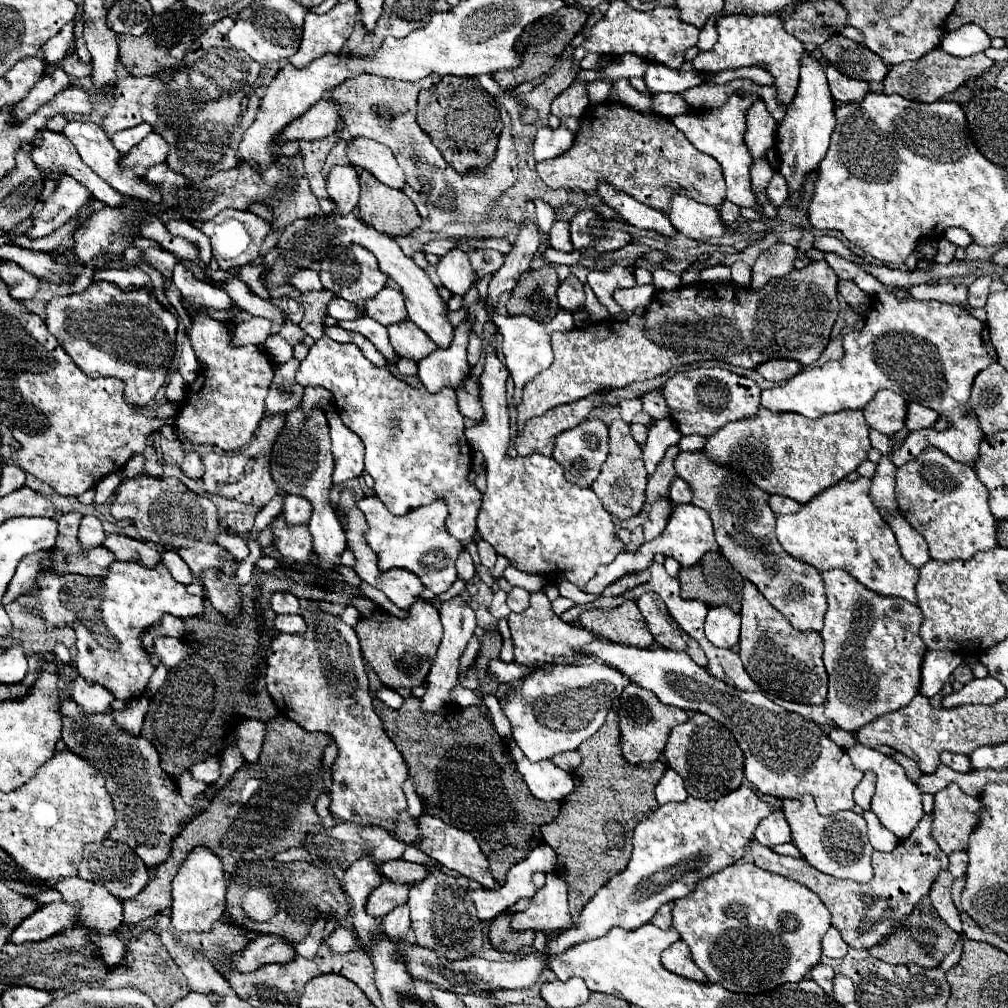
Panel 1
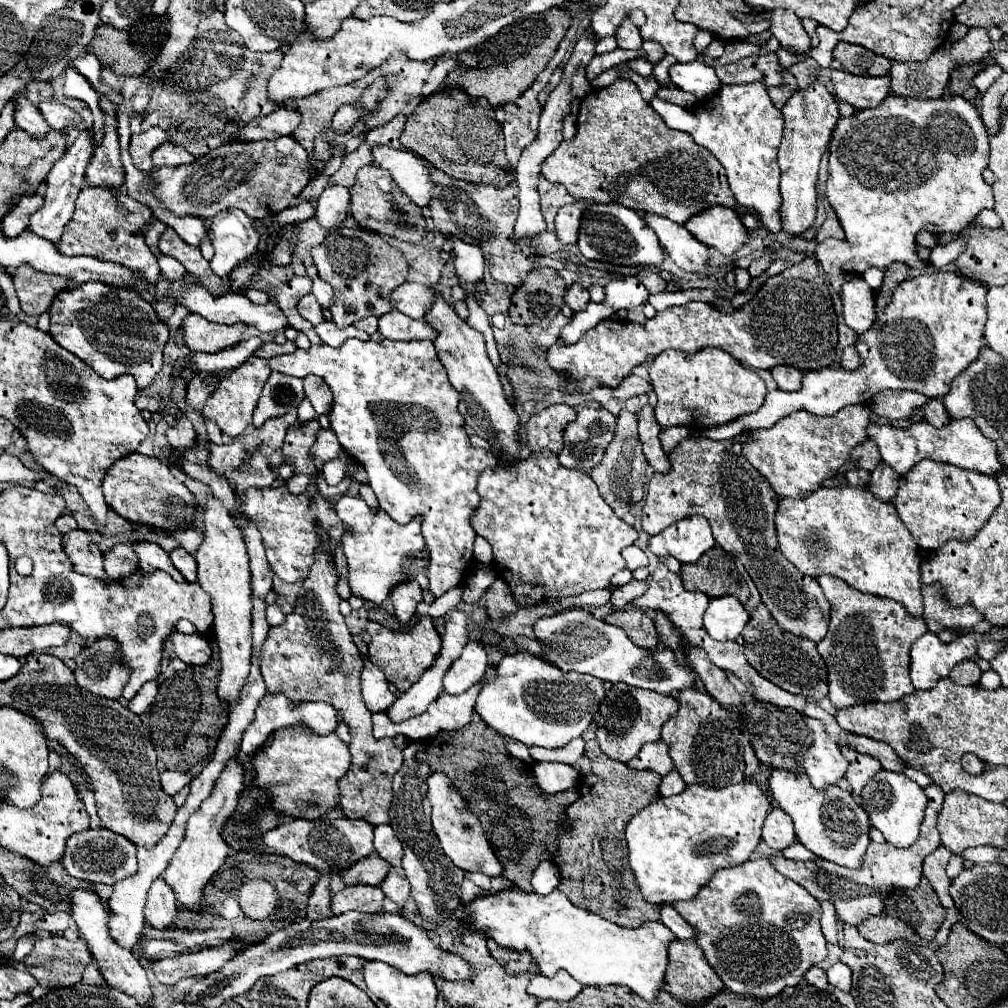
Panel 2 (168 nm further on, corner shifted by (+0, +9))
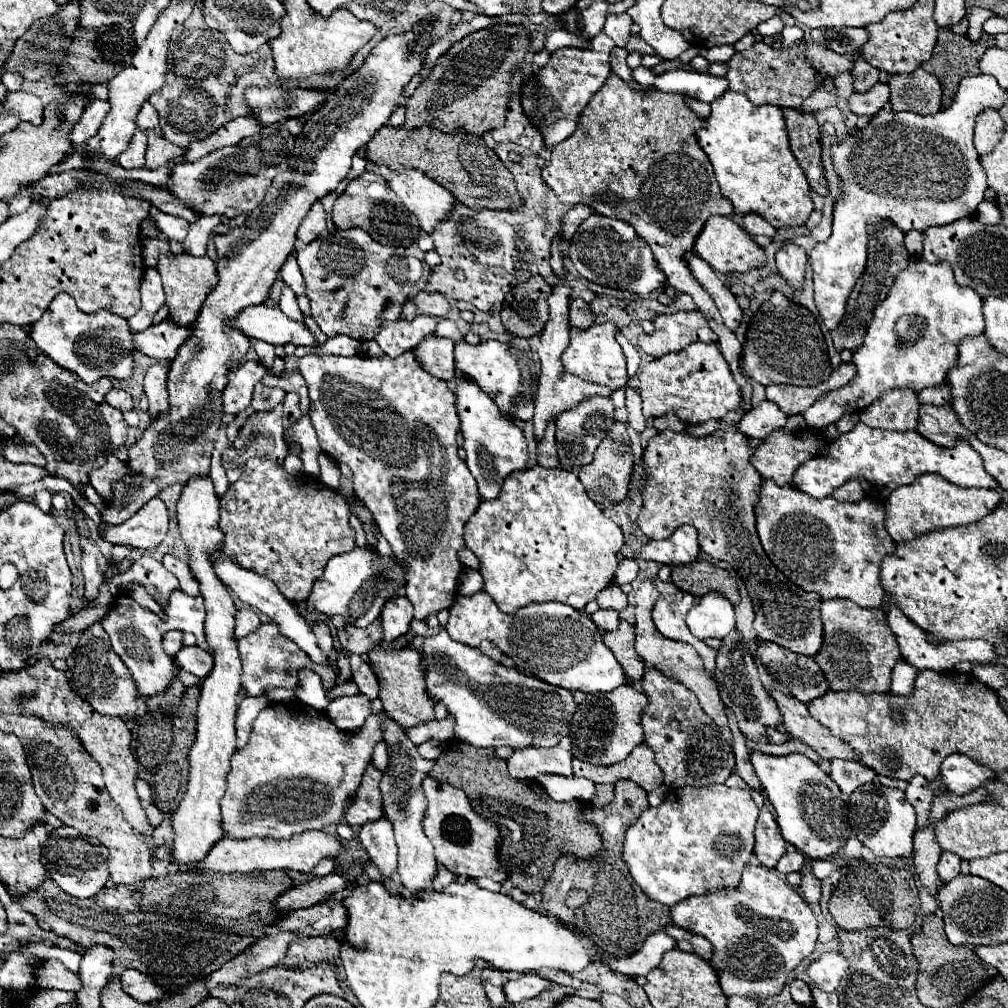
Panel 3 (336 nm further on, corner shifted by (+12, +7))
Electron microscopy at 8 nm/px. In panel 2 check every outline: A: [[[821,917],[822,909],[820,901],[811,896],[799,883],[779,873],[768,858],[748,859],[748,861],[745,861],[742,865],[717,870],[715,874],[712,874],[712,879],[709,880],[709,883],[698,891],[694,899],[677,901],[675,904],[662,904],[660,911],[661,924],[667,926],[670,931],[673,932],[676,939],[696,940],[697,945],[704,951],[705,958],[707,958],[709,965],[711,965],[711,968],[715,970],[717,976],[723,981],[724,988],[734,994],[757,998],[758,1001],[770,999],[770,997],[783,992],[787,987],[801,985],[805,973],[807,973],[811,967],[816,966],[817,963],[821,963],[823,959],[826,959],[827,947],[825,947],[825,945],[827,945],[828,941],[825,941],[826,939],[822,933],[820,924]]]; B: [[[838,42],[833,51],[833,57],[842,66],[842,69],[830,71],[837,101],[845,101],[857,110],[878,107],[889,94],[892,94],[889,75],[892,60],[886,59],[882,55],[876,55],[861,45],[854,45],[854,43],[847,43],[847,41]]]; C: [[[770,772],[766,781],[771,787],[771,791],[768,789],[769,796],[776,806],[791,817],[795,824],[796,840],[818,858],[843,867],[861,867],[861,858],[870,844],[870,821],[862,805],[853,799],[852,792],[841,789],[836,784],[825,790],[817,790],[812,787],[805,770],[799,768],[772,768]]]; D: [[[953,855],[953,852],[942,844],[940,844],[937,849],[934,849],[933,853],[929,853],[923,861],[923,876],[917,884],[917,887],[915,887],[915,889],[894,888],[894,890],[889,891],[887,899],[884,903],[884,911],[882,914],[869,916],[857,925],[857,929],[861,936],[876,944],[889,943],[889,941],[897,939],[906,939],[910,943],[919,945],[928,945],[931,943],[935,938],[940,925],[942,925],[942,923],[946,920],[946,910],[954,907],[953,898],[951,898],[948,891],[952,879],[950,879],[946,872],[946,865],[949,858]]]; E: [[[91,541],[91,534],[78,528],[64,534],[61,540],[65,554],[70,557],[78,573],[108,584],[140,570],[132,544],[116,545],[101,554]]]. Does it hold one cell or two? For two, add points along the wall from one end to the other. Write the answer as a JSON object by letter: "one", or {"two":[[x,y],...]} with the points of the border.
{"A":{"two":[[672,904],[676,912],[694,930],[696,939]]},"B":{"two":[[841,69],[861,76],[888,75]]},"C":"one","D":{"two":[[924,875],[935,893],[945,910]]},"E":{"two":[[104,554],[103,567],[106,575],[111,580]]}}

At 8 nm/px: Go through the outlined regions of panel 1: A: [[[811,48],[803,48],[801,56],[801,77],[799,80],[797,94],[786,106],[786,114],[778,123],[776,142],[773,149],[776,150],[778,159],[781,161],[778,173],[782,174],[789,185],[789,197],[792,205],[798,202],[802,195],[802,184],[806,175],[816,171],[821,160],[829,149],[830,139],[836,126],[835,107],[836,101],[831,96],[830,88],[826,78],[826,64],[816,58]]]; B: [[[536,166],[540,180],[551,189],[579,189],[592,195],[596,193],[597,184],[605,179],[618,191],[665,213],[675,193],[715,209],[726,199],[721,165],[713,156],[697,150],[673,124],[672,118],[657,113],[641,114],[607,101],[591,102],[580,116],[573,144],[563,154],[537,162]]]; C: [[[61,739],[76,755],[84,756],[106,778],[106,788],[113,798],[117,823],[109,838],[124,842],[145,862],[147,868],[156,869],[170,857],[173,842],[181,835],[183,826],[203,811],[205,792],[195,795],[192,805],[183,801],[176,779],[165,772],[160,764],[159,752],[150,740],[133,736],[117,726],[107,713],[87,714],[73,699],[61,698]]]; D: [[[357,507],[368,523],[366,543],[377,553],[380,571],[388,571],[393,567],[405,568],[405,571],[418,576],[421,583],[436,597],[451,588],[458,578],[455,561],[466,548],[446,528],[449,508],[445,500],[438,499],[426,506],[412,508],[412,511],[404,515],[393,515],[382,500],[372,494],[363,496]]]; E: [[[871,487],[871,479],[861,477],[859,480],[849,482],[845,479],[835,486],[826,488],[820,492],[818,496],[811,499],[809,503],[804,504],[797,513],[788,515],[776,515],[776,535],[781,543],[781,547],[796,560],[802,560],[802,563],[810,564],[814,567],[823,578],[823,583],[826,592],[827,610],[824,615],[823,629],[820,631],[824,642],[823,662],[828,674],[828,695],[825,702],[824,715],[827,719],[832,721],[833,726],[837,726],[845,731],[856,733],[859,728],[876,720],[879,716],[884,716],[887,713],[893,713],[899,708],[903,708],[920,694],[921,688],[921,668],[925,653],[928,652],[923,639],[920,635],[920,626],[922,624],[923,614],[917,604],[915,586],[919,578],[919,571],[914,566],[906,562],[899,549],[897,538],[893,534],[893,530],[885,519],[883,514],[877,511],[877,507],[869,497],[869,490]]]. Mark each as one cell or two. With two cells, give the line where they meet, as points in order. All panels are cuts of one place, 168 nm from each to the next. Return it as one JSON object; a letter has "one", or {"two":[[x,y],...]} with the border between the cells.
{"A":"one","B":"one","C":"one","D":"one","E":{"two":[[820,573],[825,569],[838,567],[879,594],[894,595],[916,604]]}}

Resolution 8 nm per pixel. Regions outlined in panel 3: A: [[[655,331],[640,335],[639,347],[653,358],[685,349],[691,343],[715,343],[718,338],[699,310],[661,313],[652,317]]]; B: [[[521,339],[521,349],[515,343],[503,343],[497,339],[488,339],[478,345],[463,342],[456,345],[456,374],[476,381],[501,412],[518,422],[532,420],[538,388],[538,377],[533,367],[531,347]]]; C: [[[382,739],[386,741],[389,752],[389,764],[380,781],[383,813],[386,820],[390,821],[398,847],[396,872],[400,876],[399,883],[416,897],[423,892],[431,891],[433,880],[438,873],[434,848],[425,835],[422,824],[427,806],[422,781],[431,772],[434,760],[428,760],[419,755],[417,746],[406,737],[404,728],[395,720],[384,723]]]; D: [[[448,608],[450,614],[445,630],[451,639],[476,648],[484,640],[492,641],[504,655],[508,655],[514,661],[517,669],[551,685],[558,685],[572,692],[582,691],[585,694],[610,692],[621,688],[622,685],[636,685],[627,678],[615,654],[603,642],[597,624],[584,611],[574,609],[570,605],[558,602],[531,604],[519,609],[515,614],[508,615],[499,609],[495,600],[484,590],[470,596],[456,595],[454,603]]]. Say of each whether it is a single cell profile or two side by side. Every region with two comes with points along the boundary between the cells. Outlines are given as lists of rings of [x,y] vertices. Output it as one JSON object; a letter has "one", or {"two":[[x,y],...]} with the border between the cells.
{"A":"one","B":"one","C":"one","D":"one"}

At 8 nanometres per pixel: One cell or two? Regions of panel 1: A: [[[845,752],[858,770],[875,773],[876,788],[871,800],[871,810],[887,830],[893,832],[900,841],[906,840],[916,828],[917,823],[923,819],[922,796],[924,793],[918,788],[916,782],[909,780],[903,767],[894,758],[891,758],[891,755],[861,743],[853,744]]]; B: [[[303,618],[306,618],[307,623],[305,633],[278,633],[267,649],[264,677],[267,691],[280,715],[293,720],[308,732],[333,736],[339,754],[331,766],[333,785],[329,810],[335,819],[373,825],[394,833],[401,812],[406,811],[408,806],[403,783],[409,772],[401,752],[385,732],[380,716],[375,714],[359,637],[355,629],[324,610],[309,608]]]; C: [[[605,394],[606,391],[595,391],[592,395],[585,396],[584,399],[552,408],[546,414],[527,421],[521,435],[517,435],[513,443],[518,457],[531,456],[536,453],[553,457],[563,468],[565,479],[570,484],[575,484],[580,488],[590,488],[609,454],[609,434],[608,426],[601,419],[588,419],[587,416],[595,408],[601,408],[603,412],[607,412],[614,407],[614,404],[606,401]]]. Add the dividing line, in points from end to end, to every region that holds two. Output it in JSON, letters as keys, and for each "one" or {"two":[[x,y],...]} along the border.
{"A":"one","B":"one","C":{"two":[[587,419],[583,419],[573,427],[561,431],[554,438],[552,456]]}}

